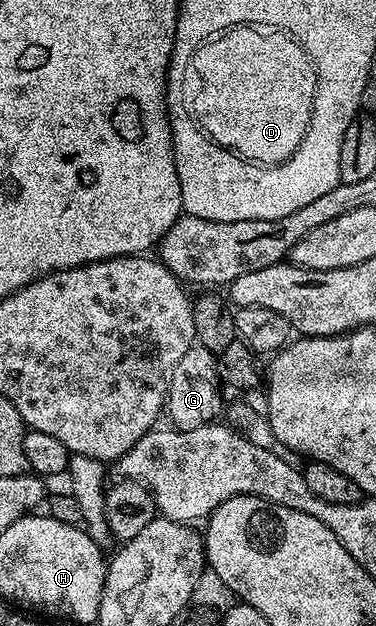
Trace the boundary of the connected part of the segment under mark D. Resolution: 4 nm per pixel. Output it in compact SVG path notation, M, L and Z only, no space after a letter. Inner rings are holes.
M236 25L235 28L226 30L209 41L204 42L206 49L203 49L198 57L195 57L193 64L194 78L199 81L199 86L203 88L202 93L194 96L194 106L189 111L194 117L196 125L207 134L211 140L222 145L224 149L230 149L232 153L242 157L245 161L250 161L256 165L279 165L283 161L288 161L297 151L297 147L301 147L301 139L305 139L307 128L311 122L313 115L313 103L315 102L315 92L317 91L317 83L319 78L315 75L315 64L312 63L311 57L304 49L299 46L299 42L289 33L283 32L282 29L273 29L270 25ZM233 105L233 125L229 125L229 129L221 129L221 125L225 127L225 107Z

